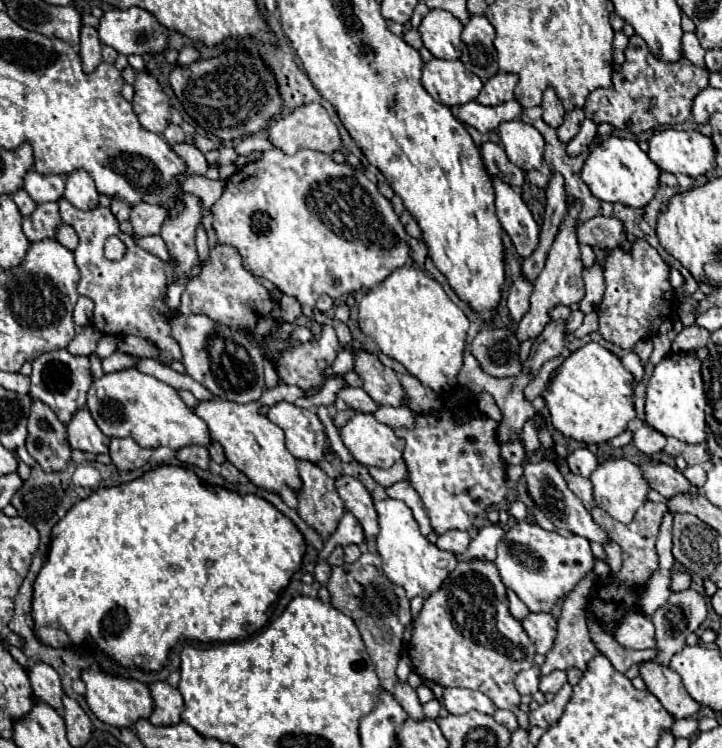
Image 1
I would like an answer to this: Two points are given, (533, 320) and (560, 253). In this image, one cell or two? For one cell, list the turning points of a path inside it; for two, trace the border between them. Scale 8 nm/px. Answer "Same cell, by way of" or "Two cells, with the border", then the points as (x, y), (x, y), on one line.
Same cell, by way of (546, 288)

